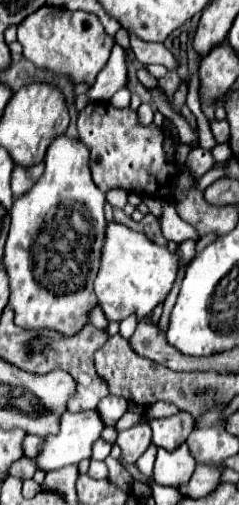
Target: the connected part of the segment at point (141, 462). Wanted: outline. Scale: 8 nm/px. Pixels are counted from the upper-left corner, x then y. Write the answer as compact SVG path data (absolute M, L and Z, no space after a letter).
M150 445L150 447L148 447L148 451L146 451L146 455L142 455L142 459L138 459L138 463L136 463L138 471L140 471L140 473L146 473L146 477L148 477L148 479L152 479L154 459L156 459L156 447L154 447L154 445Z

